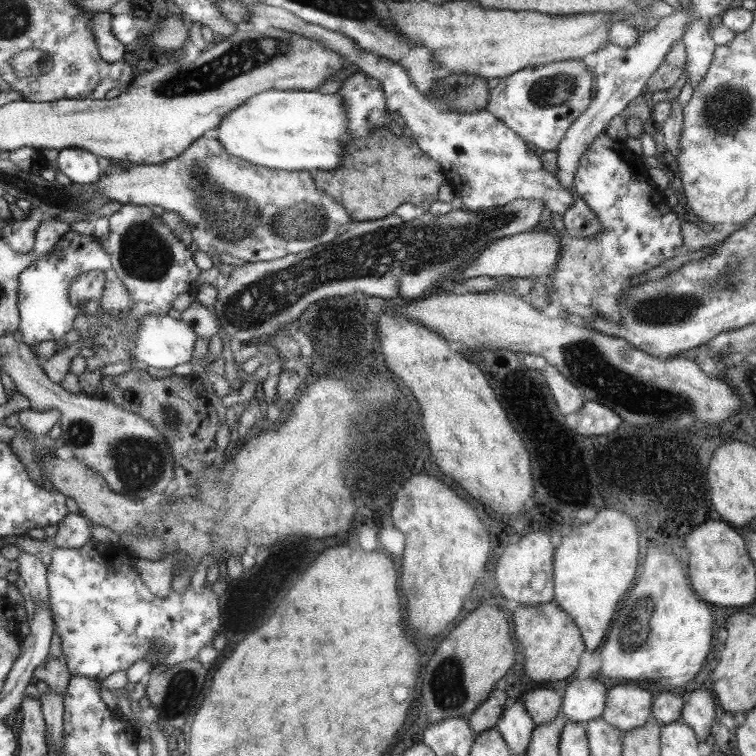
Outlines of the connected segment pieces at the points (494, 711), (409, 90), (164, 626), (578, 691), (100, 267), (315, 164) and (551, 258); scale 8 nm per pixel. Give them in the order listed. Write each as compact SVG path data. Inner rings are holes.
M495 690L487 696L475 711L467 716L469 726L475 734L490 730L501 718L505 707L506 694L501 690Z
M261 2L255 4L253 14L271 18L273 28L283 28L309 40L319 40L319 44L331 48L331 52L339 52L339 56L343 56L347 63L355 64L361 73L381 81L385 90L386 108L401 116L415 144L443 167L454 196L461 199L461 205L469 213L477 216L481 211L494 211L515 200L533 199L541 200L549 212L562 216L573 205L573 192L562 188L556 178L545 172L540 156L535 155L519 135L486 109L475 114L440 110L415 88L403 65L387 57L367 53L348 36L305 22L289 11L281 10L281 7L273 8Z
M93 537L89 538L81 548L64 549L55 547L50 553L51 560L46 566L47 600L49 600L48 607L52 616L52 626L55 626L55 634L57 634L57 636L59 636L59 640L61 640L61 656L66 664L69 675L83 676L97 682L101 682L109 676L109 674L117 671L125 671L129 669L133 663L139 662L141 659L147 659L147 661L151 663L152 668L161 663L163 663L163 665L175 665L195 659L201 648L213 643L213 637L217 632L219 632L221 625L219 625L217 598L215 598L215 594L209 590L209 584L199 586L199 589L203 587L201 592L193 592L191 584L189 584L189 587L187 587L183 592L177 592L170 587L169 594L167 594L165 598L157 598L155 594L151 594L151 590L147 588L142 577L139 576L138 570L134 568L133 561L130 561L128 564L112 564L112 562L109 561L109 558L107 558L107 554L108 551L106 551L103 543L95 540Z
M594 678L591 679L573 680L566 686L561 714L567 721L586 723L602 715L603 702L606 702L605 688Z
M70 230L41 259L33 262L22 276L19 276L18 313L21 342L29 347L45 340L58 341L72 329L73 318L77 314L95 315L99 310L99 301L86 301L72 306L69 303L67 289L75 276L92 270L106 273L110 270L110 257L102 250L101 242L93 235L83 236Z
M269 89L251 96L223 118L214 136L231 156L285 171L330 171L339 167L348 137L346 101L317 91Z
M528 231L516 233L495 239L482 248L478 256L467 268L461 270L461 278L475 278L475 276L507 277L507 278L532 278L544 277L555 270L561 253L561 241L559 235L553 235L546 231Z

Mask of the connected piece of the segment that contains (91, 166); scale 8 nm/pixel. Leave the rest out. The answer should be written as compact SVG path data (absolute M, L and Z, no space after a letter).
M63 148L57 153L55 168L70 182L92 184L100 177L97 157L78 148Z

